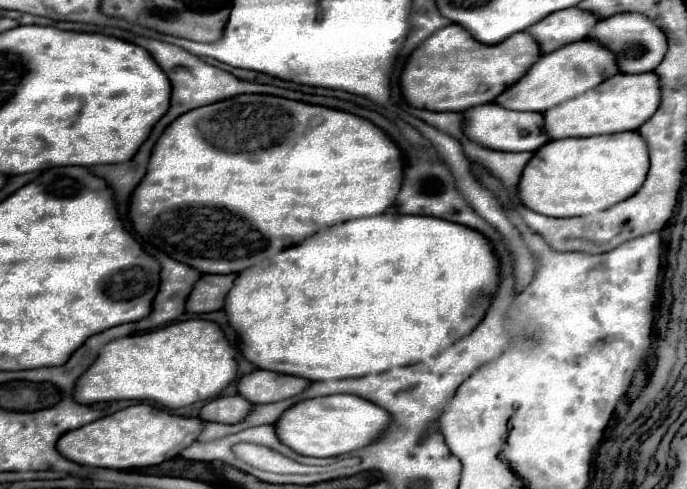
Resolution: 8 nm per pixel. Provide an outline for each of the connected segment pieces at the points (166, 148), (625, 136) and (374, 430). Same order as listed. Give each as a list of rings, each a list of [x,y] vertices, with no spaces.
[[[237,95],[231,99],[219,101],[219,103],[211,103],[211,105],[187,111],[163,131],[157,145],[153,147],[147,175],[137,185],[131,197],[129,217],[133,221],[135,231],[147,243],[165,251],[169,257],[181,263],[187,263],[201,273],[241,273],[253,265],[265,263],[281,249],[305,241],[307,237],[315,235],[319,229],[333,227],[337,223],[345,223],[351,219],[359,219],[359,217],[371,217],[371,215],[385,213],[393,205],[395,195],[401,189],[403,169],[405,169],[405,161],[403,161],[403,153],[397,147],[397,143],[369,119],[351,115],[347,111],[321,107],[321,105],[309,105],[303,101],[291,101],[291,99],[273,97],[273,95]]]
[[[637,131],[585,137],[555,139],[541,147],[525,167],[519,195],[525,207],[547,217],[593,215],[629,199],[641,189],[649,171],[649,149]]]
[[[329,395],[293,405],[281,415],[275,427],[277,435],[281,435],[281,441],[301,455],[339,457],[377,441],[381,433],[387,431],[389,423],[391,415],[383,407],[377,407],[367,399],[361,399],[357,395]]]

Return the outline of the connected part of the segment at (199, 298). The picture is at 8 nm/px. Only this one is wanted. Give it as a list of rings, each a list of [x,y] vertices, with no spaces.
[[[203,275],[187,299],[187,313],[211,313],[225,305],[229,287],[237,275]]]

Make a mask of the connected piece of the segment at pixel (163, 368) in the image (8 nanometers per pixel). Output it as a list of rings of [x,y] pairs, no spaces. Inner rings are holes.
[[[203,319],[179,321],[165,325],[161,329],[153,329],[149,333],[121,337],[107,343],[101,349],[97,361],[91,365],[91,369],[79,377],[75,387],[75,399],[79,403],[89,403],[89,405],[99,401],[133,399],[133,401],[155,401],[157,405],[167,409],[187,407],[197,401],[207,401],[217,397],[227,385],[231,385],[237,379],[235,353],[237,351],[227,341],[223,329],[215,321],[203,321]]]

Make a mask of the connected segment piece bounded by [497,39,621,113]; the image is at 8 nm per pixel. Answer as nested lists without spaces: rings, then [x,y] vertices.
[[[583,39],[577,43],[569,43],[553,53],[547,53],[525,79],[519,79],[513,87],[509,87],[505,93],[501,93],[501,99],[497,101],[503,107],[515,109],[515,111],[541,111],[545,113],[551,107],[557,107],[593,87],[597,87],[601,81],[621,73],[617,55],[607,49],[605,45],[593,41],[593,39]]]

